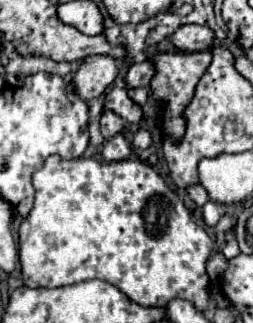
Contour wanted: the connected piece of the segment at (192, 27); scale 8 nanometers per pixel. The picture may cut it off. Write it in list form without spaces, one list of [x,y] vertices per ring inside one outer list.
[[[186,24],[180,26],[174,36],[172,44],[182,50],[182,52],[204,52],[210,50],[214,44],[214,32],[208,26],[198,26],[198,24]]]

